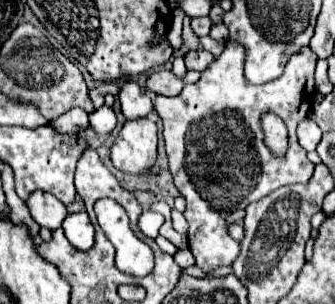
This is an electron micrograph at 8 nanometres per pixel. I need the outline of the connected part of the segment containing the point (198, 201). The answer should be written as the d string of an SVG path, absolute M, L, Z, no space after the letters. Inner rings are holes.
M228 41L222 55L216 57L216 61L202 73L198 83L184 85L182 93L176 97L156 97L154 111L164 121L168 165L170 165L170 173L174 177L176 189L186 199L184 217L190 223L188 239L190 239L190 249L196 257L196 265L200 269L212 271L216 267L230 265L238 257L240 243L228 235L226 221L224 221L230 215L230 211L236 211L256 201L254 199L256 195L268 195L282 185L308 183L308 179L312 177L314 165L308 161L306 151L298 145L296 125L310 113L310 101L314 99L314 93L316 93L316 87L314 87L316 61L318 59L314 51L310 47L302 47L296 55L288 59L284 73L278 79L264 85L252 85L244 77L244 47L240 43ZM264 113L280 115L280 119L286 123L288 151L284 157L276 157L264 143L264 131L260 127L260 115Z

